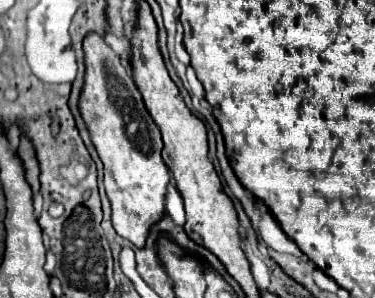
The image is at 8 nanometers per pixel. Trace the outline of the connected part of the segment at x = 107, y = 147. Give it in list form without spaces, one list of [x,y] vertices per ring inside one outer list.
[[[89,32],[83,40],[83,50],[85,82],[79,96],[79,112],[105,166],[105,190],[113,208],[113,228],[119,236],[143,248],[149,226],[165,212],[165,190],[171,180],[169,168],[161,158],[163,140],[127,66],[105,38]]]

